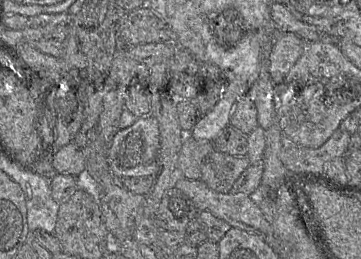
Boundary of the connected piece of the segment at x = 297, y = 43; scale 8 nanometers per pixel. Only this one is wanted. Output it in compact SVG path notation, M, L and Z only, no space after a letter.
M280 33L273 41L268 71L275 85L283 82L304 51L305 41L294 33Z

